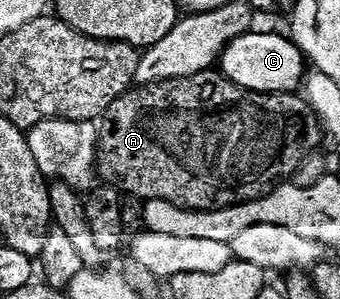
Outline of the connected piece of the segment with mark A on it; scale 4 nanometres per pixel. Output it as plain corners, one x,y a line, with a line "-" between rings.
210,69
203,73
195,73
191,77
179,77
162,83
146,83
136,89
130,89
119,96
105,110
104,122
100,124
97,136
97,173
106,184
112,185
126,196
142,201
162,199
176,207
188,211
221,211
224,207
238,207
241,203
249,203
253,199
262,199
277,190
286,181
292,180
295,169
303,160
318,150
323,139
323,128
312,107
300,94
269,94
253,92
241,88
223,75
220,70

